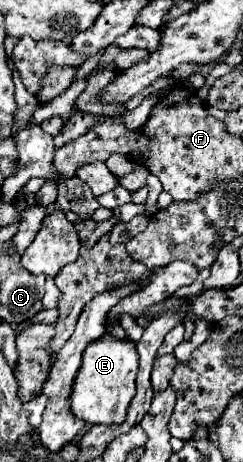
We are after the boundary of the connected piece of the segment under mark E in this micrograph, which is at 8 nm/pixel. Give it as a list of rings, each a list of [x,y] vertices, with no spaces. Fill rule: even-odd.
[[[104,334],[88,344],[84,350],[82,368],[72,388],[72,414],[88,424],[122,424],[126,420],[128,406],[136,394],[138,354],[132,340],[124,340],[112,334]]]

